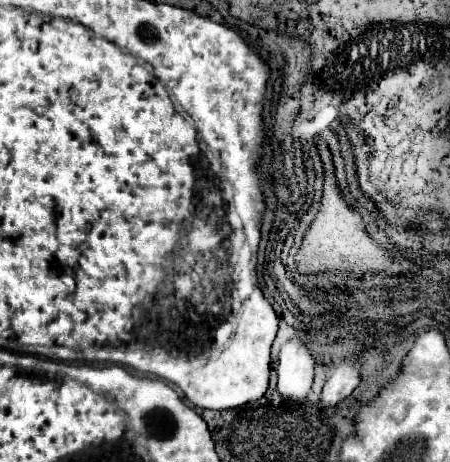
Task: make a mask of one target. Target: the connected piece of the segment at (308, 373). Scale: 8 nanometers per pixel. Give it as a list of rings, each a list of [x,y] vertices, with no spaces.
[[[299,336],[287,340],[279,352],[279,394],[289,402],[307,402],[313,384],[313,354]]]

